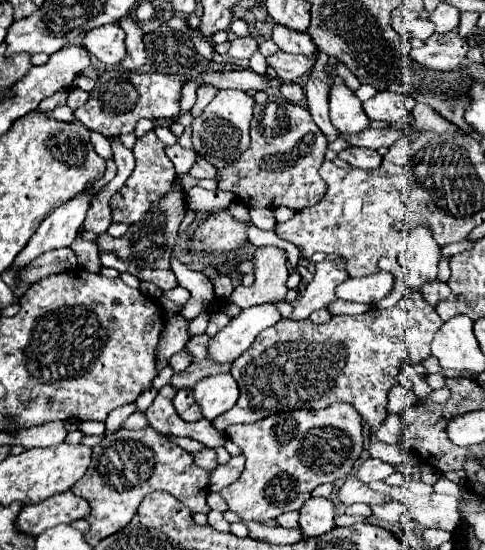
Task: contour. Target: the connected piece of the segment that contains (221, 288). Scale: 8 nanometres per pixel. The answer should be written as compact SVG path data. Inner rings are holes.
M208 266L206 270L204 270L204 274L216 284L216 298L220 298L220 300L228 300L230 298L230 294L232 294L232 280L228 278L228 276L224 276L224 274L220 274L216 268L212 268L212 266Z

